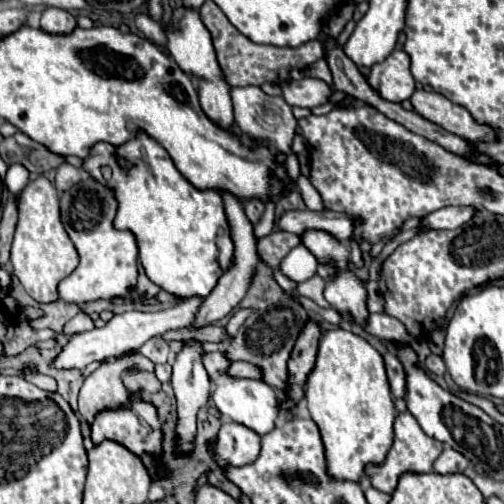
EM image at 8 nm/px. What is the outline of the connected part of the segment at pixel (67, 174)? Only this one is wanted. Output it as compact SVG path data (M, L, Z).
M63 162L59 168L57 168L57 176L55 176L55 186L59 190L67 190L69 186L73 186L75 182L81 180L81 170Z

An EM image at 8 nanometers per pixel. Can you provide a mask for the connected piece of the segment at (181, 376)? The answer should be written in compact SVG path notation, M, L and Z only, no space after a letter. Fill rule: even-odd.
M183 340L183 348L175 354L173 360L173 376L171 376L171 386L175 390L177 396L177 412L179 412L179 424L177 424L177 436L179 436L179 444L177 450L179 452L191 452L193 448L193 438L195 438L195 414L201 406L205 406L209 402L211 396L211 382L207 376L207 370L203 366L203 344L201 340Z

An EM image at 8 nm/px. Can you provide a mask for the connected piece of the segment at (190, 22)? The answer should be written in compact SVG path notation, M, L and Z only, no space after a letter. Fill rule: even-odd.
M177 6L165 26L167 34L167 50L173 56L173 60L179 64L179 68L185 74L191 74L197 78L197 92L201 110L221 128L229 128L233 122L233 106L231 106L231 86L223 82L223 72L219 70L219 62L215 58L215 48L211 42L211 34L207 34L207 28L203 26L199 18L199 10L183 10L183 6Z

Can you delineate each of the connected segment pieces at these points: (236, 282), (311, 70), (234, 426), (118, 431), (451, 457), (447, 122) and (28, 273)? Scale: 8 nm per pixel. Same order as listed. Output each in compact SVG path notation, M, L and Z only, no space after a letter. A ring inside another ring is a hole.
M223 194L223 202L225 202L225 214L227 214L227 220L231 224L231 236L233 236L233 242L235 242L235 260L233 260L233 268L229 268L221 278L219 278L219 284L213 288L213 292L201 302L199 306L199 314L195 316L195 322L191 324L191 328L203 328L203 326L209 326L213 324L215 320L221 320L225 316L229 316L237 306L239 302L243 300L243 296L247 294L249 290L249 284L251 284L251 276L253 276L253 270L257 266L257 240L253 236L253 224L247 220L243 208L241 208L241 200L237 200L235 196L231 194Z
M321 58L317 62L313 62L311 66L307 66L307 70L303 70L305 76L311 76L311 78L319 78L319 80L331 80L331 70L327 66L327 62Z
M225 422L217 436L217 448L213 452L213 466L247 466L259 458L261 436L237 422Z
M129 392L129 402L111 410L101 410L97 412L95 420L91 422L91 440L93 444L101 444L103 440L113 440L121 446L125 446L127 450L131 450L131 454L135 454L137 458L143 458L143 456L149 456L153 458L153 476L157 478L163 478L165 472L163 472L163 426L159 422L159 416L157 416L157 408L151 404L151 402L145 402L141 398L139 392Z
M445 446L441 456L435 460L433 470L437 474L457 474L457 472L463 472L467 466L469 466L469 460L463 454L459 454L453 448Z
M417 90L411 96L411 104L417 114L421 114L423 118L431 120L433 124L441 126L443 130L457 134L465 140L495 142L495 138L499 138L499 134L495 134L495 130L491 130L491 126L479 126L479 122L475 122L475 118L471 118L471 114L467 110L463 110L463 106L453 104L443 94Z
M39 176L37 180L29 182L21 192L19 222L11 246L11 264L13 274L19 278L21 286L31 298L41 304L59 302L59 282L79 266L79 254L59 218L57 192L45 176Z

